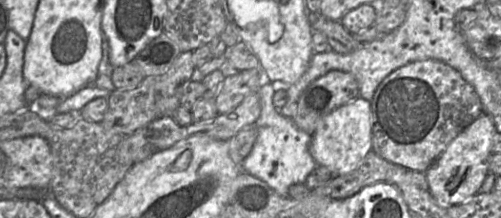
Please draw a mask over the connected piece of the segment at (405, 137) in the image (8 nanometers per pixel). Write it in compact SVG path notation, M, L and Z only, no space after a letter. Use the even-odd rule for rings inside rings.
M433 59L411 62L394 70L377 87L370 103L372 151L395 165L421 173L425 173L450 142L483 113L473 86L457 70Z

